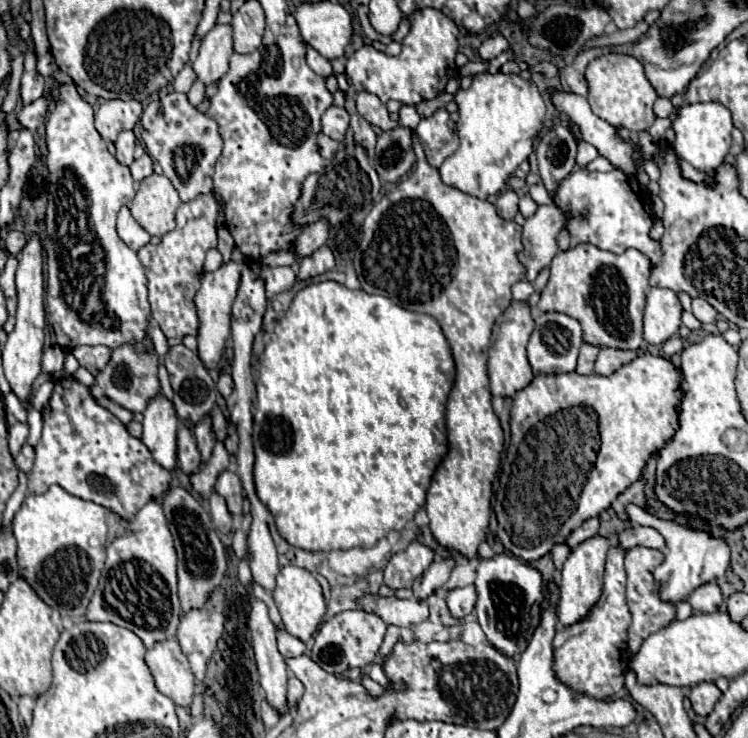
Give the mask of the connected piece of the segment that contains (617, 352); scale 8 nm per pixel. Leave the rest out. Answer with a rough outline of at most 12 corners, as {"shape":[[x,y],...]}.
{"shape":[[603,347],[595,373],[611,375],[639,351]]}

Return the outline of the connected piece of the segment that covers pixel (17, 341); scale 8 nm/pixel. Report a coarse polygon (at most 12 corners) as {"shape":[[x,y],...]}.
{"shape":[[43,247],[19,255],[17,323],[3,371],[25,409],[45,339]]}

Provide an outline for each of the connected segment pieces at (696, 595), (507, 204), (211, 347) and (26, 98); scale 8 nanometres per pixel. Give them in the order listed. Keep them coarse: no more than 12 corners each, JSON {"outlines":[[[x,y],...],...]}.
{"outlines":[[[717,583],[689,597],[693,611],[713,613],[723,603]],[[507,189],[495,199],[503,219],[517,215],[517,195]],[[239,265],[205,273],[195,295],[197,355],[215,369],[231,337]],[[23,53],[21,99],[29,105],[45,91],[45,79],[37,73],[37,55]]]}

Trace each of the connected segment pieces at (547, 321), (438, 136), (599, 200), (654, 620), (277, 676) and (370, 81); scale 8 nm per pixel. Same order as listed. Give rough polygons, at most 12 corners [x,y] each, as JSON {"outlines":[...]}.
{"outlines":[[[537,313],[527,345],[535,373],[569,373],[583,343],[565,313]],[[447,109],[421,119],[415,133],[431,167],[459,149]],[[577,167],[553,201],[571,245],[639,249],[651,263],[649,197],[619,169]],[[633,547],[625,555],[629,651],[669,625],[675,605],[661,603],[653,567],[663,553]],[[261,599],[251,603],[249,629],[267,703],[287,703],[287,667],[275,625]],[[415,11],[401,53],[363,45],[347,59],[355,87],[417,105],[457,77],[457,27]]]}

